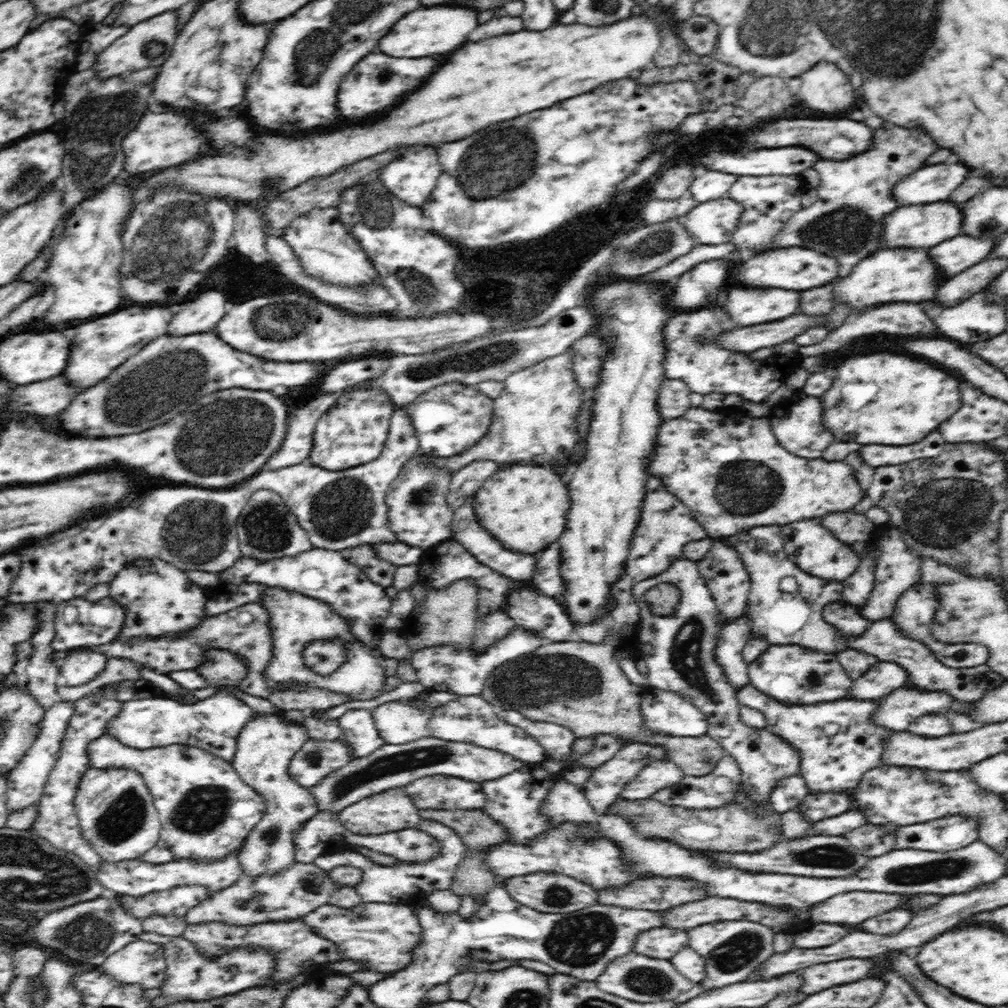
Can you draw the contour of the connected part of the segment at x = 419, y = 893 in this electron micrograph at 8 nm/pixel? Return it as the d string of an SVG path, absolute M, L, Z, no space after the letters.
M424 820L418 824L418 830L426 831L439 844L439 853L430 860L424 862L398 862L396 866L380 865L368 857L354 851L338 851L329 855L322 855L313 862L322 870L331 871L337 866L352 866L364 872L362 882L353 887L362 896L363 902L392 902L392 904L408 904L414 899L426 898L431 892L446 890L453 881L455 868L463 860L465 844L462 839L451 828L434 820Z

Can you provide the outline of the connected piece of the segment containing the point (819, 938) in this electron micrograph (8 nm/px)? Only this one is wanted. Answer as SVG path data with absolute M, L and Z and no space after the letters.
M819 923L794 935L792 946L796 948L822 948L840 941L852 930L844 925Z

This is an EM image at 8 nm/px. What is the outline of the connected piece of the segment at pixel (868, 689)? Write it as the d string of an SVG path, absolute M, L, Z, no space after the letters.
M878 662L853 680L848 697L855 700L878 701L894 690L909 685L908 673L895 662Z

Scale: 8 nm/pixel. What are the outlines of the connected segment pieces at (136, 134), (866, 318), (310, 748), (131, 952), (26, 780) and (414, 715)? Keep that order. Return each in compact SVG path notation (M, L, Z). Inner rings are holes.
M148 112L148 114L140 116L138 122L140 124L136 126L136 130L130 132L122 142L124 154L126 154L123 168L133 178L140 178L140 176L136 176L140 172L148 172L149 175L156 168L176 167L182 162L188 162L200 152L202 144L206 142L200 132L198 122L190 120L188 116L180 116L176 112Z
M886 304L886 306L878 306L874 310L868 310L868 312L862 312L862 314L852 314L844 320L844 324L828 334L828 338L816 346L798 346L792 341L782 343L780 346L774 346L774 352L777 355L784 355L787 357L796 356L796 354L802 354L802 356L814 356L816 354L822 355L822 352L832 352L832 350L838 350L842 348L844 344L848 344L848 340L852 338L858 338L858 336L864 336L864 334L876 334L876 332L884 332L884 334L900 334L900 336L938 336L940 330L936 328L936 324L922 312L922 308L918 304Z
M309 738L292 756L288 775L300 786L309 789L324 777L348 764L354 757L343 739L314 740Z
M142 940L126 944L98 967L122 984L137 984L143 990L160 988L167 979L164 947Z
M61 701L52 706L44 713L44 718L40 724L39 735L30 745L26 754L18 761L18 764L8 773L1 785L7 796L6 804L9 812L18 812L22 808L35 804L43 795L45 784L47 783L50 771L54 768L59 757L60 743L63 739L68 721L74 714L73 701Z
M408 698L374 708L373 719L385 743L402 744L426 737L434 709L418 710Z

